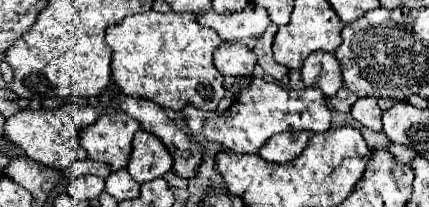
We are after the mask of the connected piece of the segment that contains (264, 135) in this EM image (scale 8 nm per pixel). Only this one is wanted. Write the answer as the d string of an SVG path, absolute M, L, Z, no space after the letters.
M250 79L250 87L244 89L232 107L224 113L218 115L216 111L200 111L192 105L184 109L186 125L194 135L206 137L210 141L218 141L220 145L228 147L234 153L258 153L260 147L274 135L286 133L286 131L308 131L308 133L326 133L330 129L330 109L326 105L326 99L320 89L290 89L286 91L282 85L272 83L272 81L262 81L262 79Z

